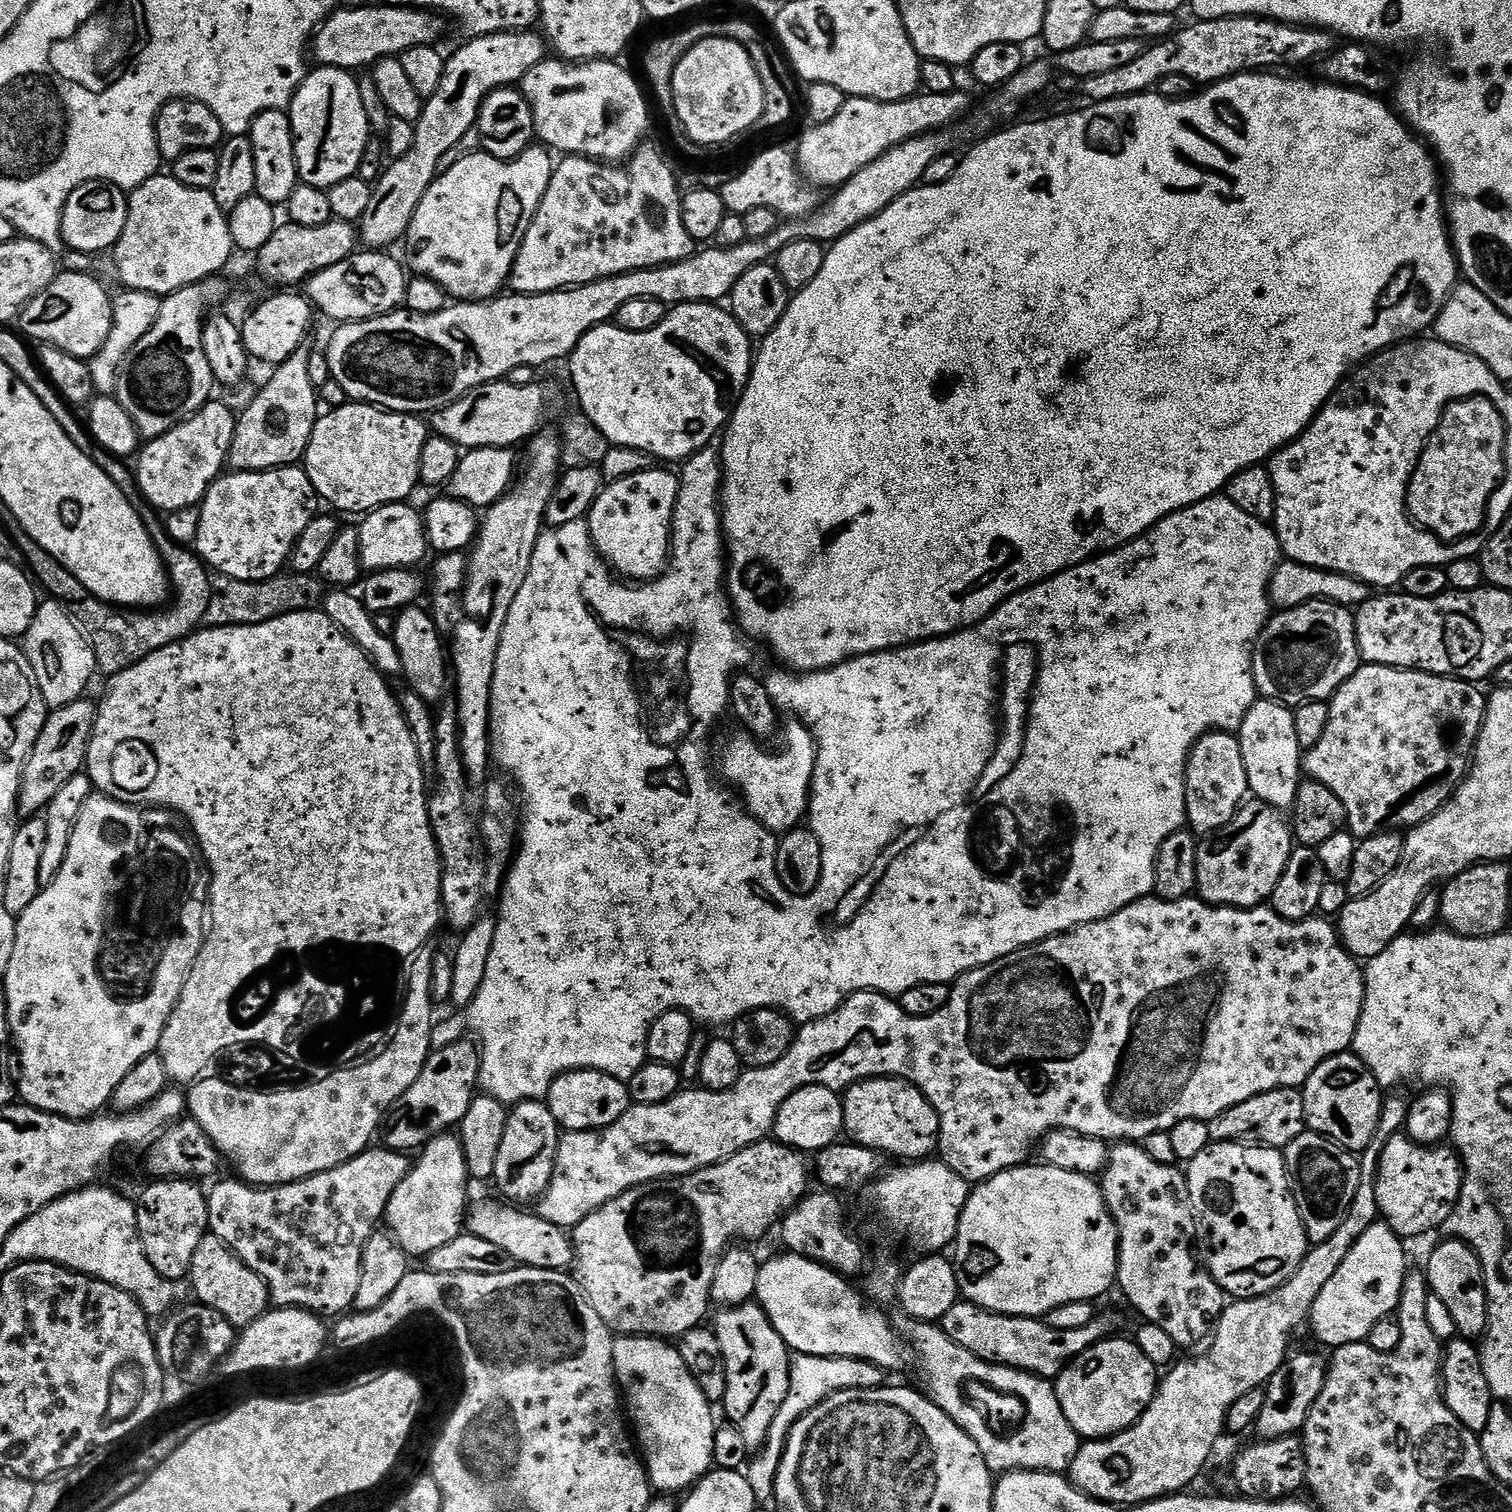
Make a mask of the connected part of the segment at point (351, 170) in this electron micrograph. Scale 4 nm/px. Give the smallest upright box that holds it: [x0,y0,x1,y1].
[292,66,370,189]

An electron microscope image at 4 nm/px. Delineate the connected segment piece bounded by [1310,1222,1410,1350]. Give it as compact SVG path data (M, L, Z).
M1377 1222L1366 1230L1366 1234L1362 1234L1362 1238L1358 1238L1350 1254L1346 1254L1346 1262L1338 1266L1334 1278L1330 1278L1330 1282L1326 1282L1326 1287L1322 1289L1322 1294L1318 1294L1310 1317L1313 1334L1322 1343L1329 1344L1329 1349L1367 1341L1370 1330L1374 1330L1376 1323L1382 1322L1382 1318L1393 1315L1399 1309L1404 1275L1410 1271L1410 1264L1404 1257L1404 1244L1405 1241L1392 1232L1388 1224Z

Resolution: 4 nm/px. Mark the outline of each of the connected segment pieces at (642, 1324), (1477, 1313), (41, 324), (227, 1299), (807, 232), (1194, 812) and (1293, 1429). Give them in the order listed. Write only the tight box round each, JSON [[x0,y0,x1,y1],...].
[[571,1138,810,1338],[1426,1238,1488,1341],[18,271,113,362],[191,1234,269,1330],[326,130,953,414],[1184,732,1249,837],[1255,1352,1328,1440]]

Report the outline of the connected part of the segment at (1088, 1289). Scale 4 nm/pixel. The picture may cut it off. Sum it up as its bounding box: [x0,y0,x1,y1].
[954,1162,1120,1318]

